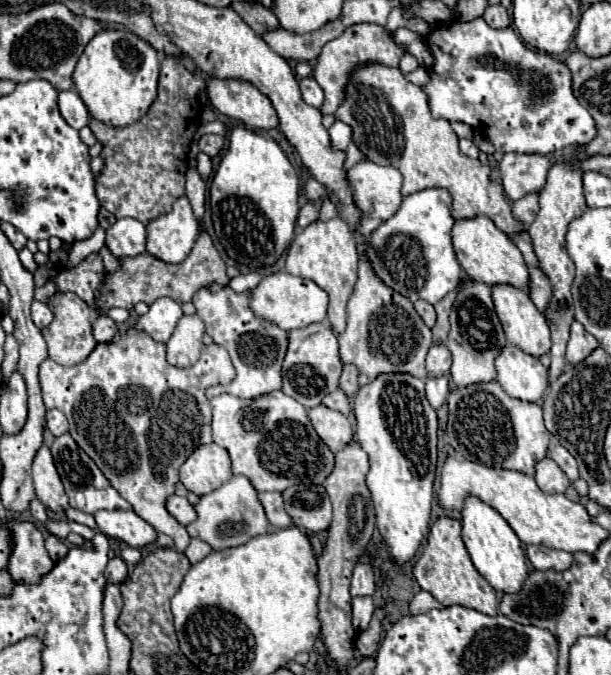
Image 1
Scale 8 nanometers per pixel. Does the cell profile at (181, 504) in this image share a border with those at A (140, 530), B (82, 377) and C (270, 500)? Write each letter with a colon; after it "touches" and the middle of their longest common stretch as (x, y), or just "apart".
A: apart
B: touches (170, 513)
C: apart

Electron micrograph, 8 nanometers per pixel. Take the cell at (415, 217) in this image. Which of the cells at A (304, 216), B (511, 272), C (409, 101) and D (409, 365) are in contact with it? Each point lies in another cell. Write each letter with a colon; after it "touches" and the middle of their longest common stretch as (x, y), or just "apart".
A: apart
B: touches (454, 251)
C: touches (441, 189)
D: touches (379, 278)

